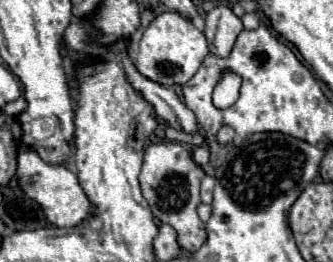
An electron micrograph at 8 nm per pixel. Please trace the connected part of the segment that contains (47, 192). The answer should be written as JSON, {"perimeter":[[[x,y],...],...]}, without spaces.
{"perimeter":[[[25,149],[19,151],[17,161],[19,161],[17,177],[19,177],[21,189],[43,207],[45,217],[51,225],[55,225],[55,227],[75,227],[89,215],[91,203],[85,197],[83,189],[79,187],[73,171],[65,169],[63,165],[49,165],[35,151],[25,151]]]}

